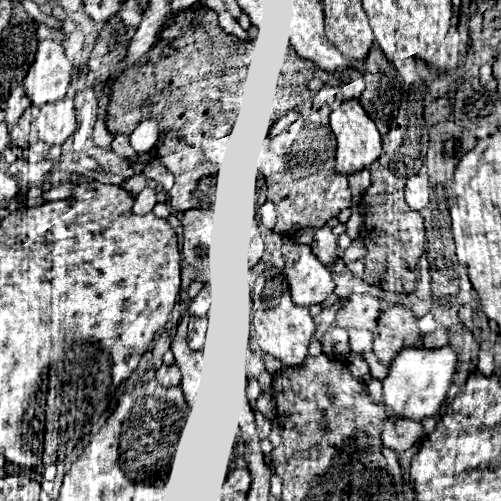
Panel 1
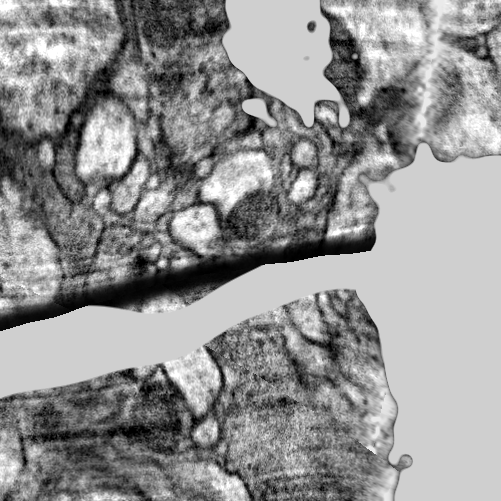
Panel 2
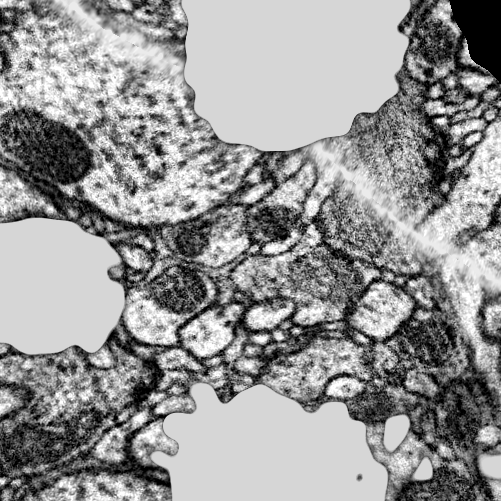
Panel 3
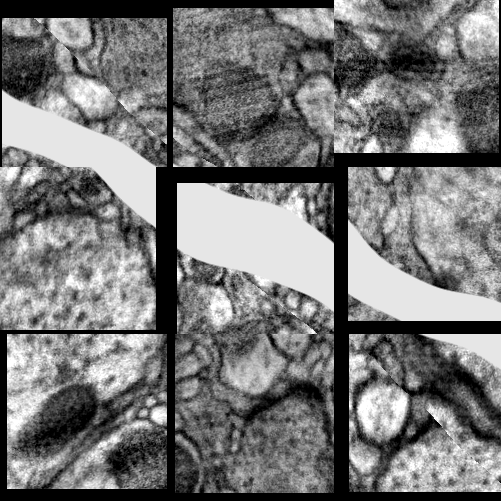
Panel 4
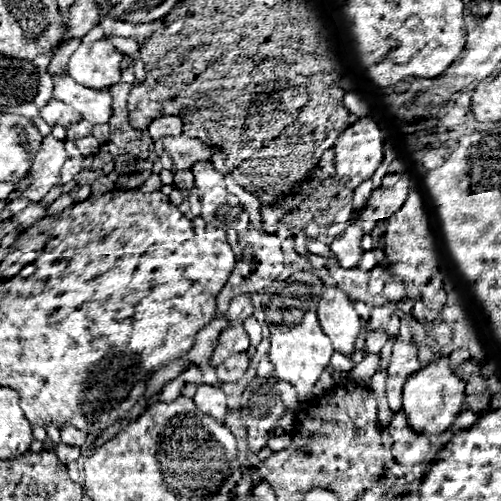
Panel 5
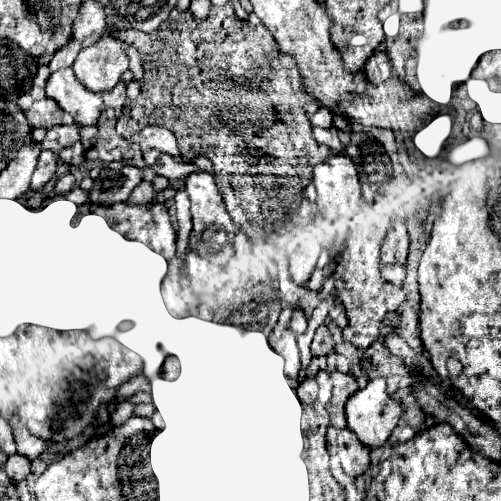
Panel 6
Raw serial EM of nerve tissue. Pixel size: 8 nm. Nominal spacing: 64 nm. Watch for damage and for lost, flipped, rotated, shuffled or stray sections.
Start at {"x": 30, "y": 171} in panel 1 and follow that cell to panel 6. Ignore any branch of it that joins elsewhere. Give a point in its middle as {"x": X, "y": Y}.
{"x": 46, "y": 167}

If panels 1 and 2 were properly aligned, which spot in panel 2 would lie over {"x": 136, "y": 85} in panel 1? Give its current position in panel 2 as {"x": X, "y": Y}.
{"x": 341, "y": 453}

